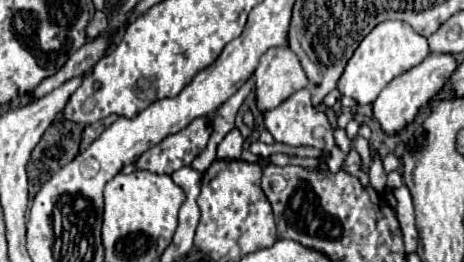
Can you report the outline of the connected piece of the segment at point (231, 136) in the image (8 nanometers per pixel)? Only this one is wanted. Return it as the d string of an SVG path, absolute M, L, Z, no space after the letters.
M235 128L217 146L217 158L219 160L239 160L241 158L241 150L243 150L243 138L241 138L239 130Z

